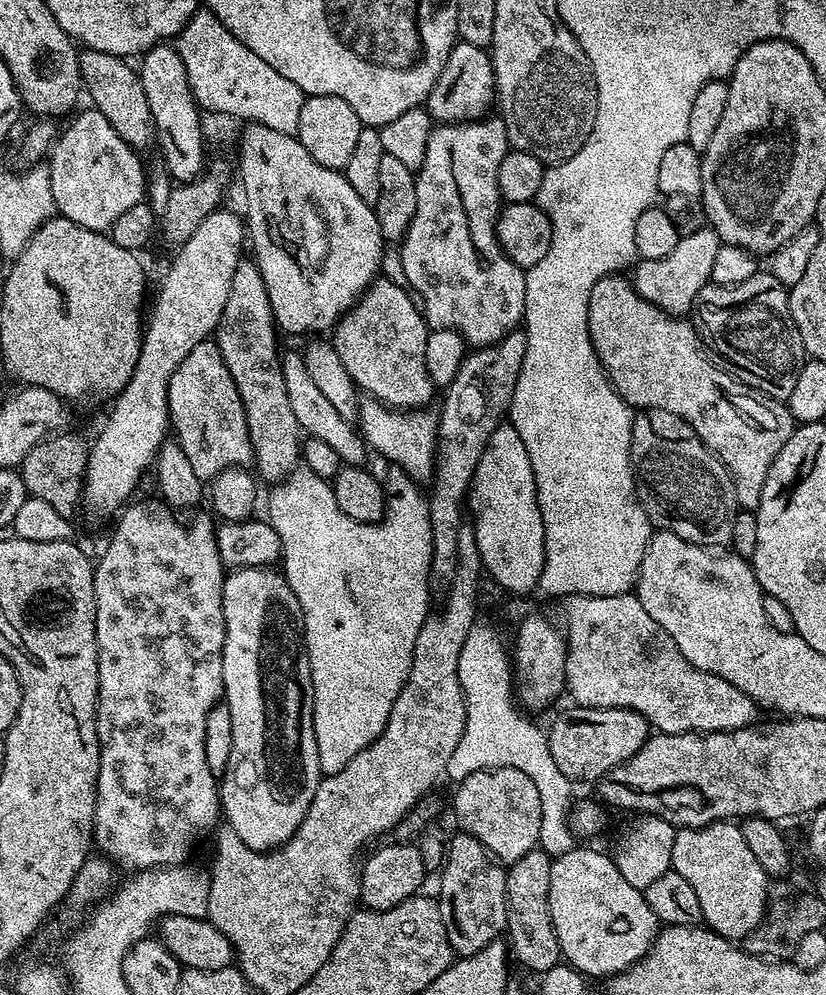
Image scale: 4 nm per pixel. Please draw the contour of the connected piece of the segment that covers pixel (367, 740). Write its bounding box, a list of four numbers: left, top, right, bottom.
[266,466,432,754]

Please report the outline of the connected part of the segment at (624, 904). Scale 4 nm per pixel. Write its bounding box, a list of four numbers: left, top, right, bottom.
[550,846,658,978]

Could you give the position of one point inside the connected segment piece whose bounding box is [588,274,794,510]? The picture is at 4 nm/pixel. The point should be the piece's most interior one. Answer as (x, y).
(654, 360)

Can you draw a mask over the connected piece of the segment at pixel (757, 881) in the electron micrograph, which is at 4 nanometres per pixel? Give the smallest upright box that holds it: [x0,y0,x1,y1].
[671,822,770,941]

